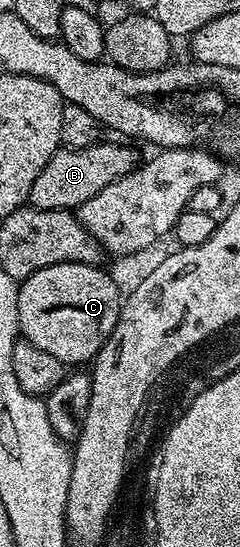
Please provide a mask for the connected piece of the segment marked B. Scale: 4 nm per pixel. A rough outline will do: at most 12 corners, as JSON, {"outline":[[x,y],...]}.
{"outline":[[131,147],[58,148],[28,205],[76,211],[130,174]]}

